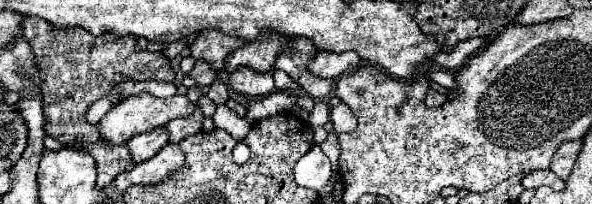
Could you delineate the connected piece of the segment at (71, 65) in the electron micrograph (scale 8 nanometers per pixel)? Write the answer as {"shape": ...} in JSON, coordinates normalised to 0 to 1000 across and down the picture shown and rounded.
{"shape":[[[47,78],[34,118],[37,176],[54,225],[54,265],[61,275],[61,333],[68,333],[68,441],[74,500],[78,569],[78,657],[101,696],[135,706],[142,745],[149,745],[166,814],[166,922],[186,912],[186,892],[203,853],[223,824],[223,765],[216,765],[216,716],[182,706],[182,686],[169,686],[169,647],[162,647],[162,608],[145,598],[149,529],[179,471],[196,461],[196,422],[209,392],[267,392],[291,402],[294,353],[287,333],[287,294],[257,225],[250,235],[250,196],[230,176],[155,176],[142,137],[95,137],[78,98],[61,78]]]}

